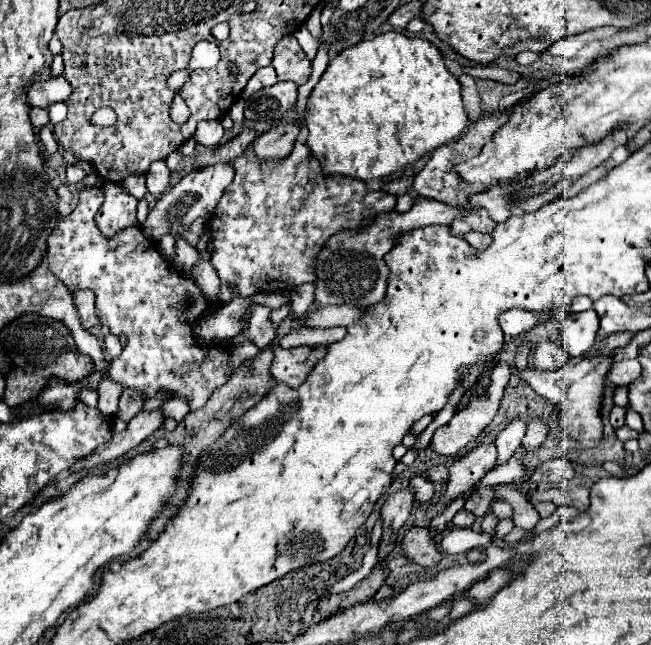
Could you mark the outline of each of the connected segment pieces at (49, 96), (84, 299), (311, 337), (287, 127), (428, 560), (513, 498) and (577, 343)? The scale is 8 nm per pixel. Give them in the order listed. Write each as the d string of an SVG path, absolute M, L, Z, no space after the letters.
M50 78L48 82L34 82L28 90L30 106L52 106L56 102L66 102L72 94L72 86L64 78Z
M76 290L76 292L72 292L72 298L74 298L74 306L78 310L82 326L86 330L98 326L96 308L94 308L94 292L90 292L90 290Z
M302 327L292 331L280 341L280 346L289 349L298 346L319 346L341 340L346 334L345 327L330 327L310 329Z
M278 124L252 142L252 148L260 160L284 160L296 142L298 124Z
M410 528L402 540L402 550L422 568L434 568L440 562L440 550L426 528Z
M500 484L496 488L498 488L498 496L502 496L514 508L514 514L512 514L514 526L522 528L522 530L532 530L536 526L536 522L540 520L540 514L534 510L532 504L528 504L526 496L516 492L508 484Z
M594 310L570 312L562 322L562 348L570 358L584 358L596 342L598 318Z

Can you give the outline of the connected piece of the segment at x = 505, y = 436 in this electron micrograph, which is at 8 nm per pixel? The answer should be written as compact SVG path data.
M518 418L514 422L508 424L508 428L504 428L502 432L498 432L496 436L496 452L498 452L498 458L496 458L496 464L494 466L500 466L500 464L506 464L512 454L516 452L516 448L520 446L522 438L524 438L524 432L526 432L526 418Z

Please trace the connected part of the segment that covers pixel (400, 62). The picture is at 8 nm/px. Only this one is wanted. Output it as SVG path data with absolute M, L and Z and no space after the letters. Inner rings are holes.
M392 30L372 40L362 40L330 60L326 72L308 98L304 124L308 128L306 144L312 158L320 162L324 176L340 174L372 180L390 176L434 148L460 138L468 118L462 106L460 84L444 66L444 58L438 48L428 40L408 38Z

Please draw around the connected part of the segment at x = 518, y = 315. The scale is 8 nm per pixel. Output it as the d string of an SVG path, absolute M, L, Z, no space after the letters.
M512 308L500 314L498 322L500 328L506 336L510 338L518 338L522 332L532 330L534 326L538 326L544 318L540 318L538 312L530 312L530 310L520 310L520 308Z

